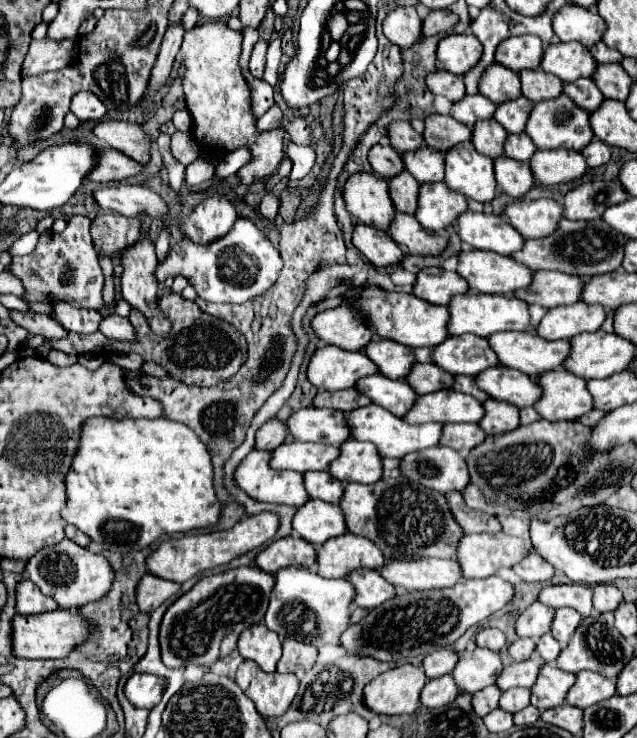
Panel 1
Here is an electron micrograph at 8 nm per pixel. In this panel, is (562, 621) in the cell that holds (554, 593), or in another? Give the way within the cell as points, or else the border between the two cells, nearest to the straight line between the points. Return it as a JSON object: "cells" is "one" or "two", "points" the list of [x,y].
{"cells":"two","points":[[554,609],[569,607],[579,612],[579,614],[582,617]]}

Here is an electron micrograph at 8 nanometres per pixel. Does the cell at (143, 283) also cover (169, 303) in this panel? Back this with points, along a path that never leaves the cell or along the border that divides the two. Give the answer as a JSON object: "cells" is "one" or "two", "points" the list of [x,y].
{"cells":"two","points":[[132,307],[140,310],[147,317],[151,330],[155,334],[165,337],[169,335],[170,322],[158,309],[158,299]]}

